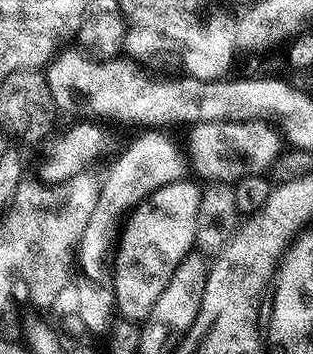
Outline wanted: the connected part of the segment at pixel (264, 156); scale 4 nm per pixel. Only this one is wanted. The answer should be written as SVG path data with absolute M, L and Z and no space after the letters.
M266 120L201 123L194 131L191 147L189 146L191 167L206 182L234 184L243 176L264 174L279 157L275 149L280 144L275 139L280 136L280 132Z

